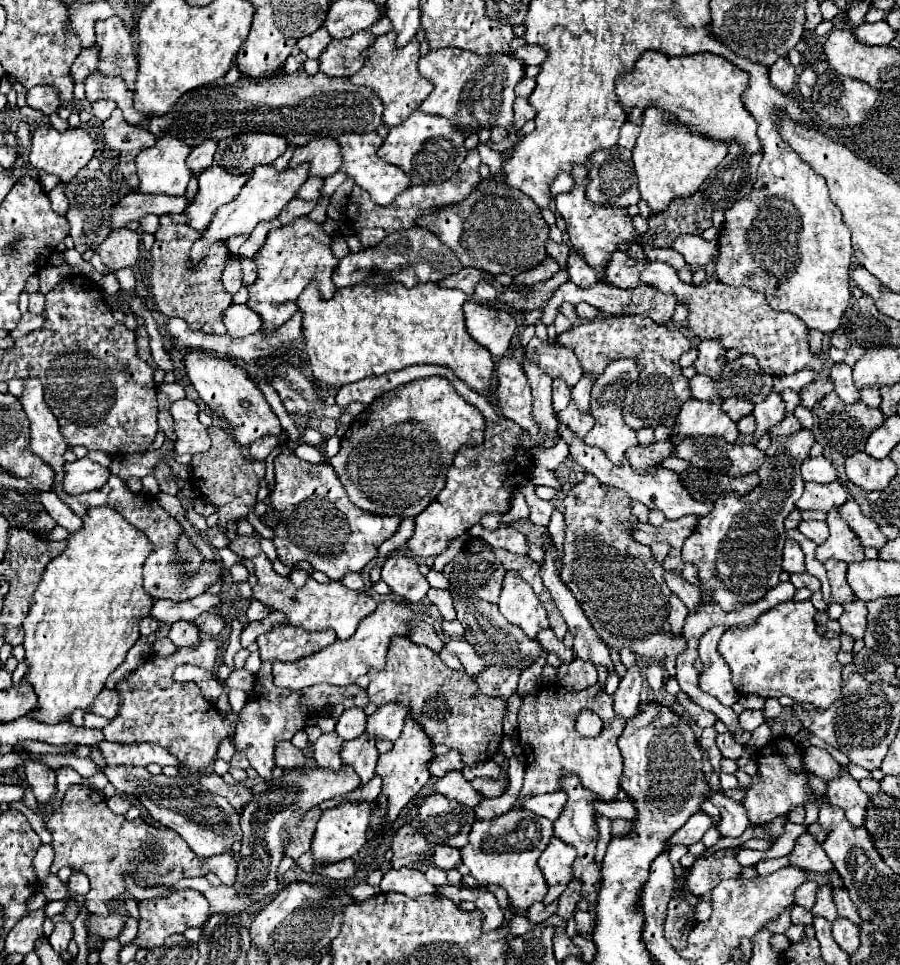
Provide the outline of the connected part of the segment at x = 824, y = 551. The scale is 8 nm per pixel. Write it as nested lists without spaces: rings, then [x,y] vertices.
[[[833,509],[833,513],[827,515],[827,525],[829,525],[829,539],[817,547],[817,559],[819,561],[829,561],[829,559],[837,559],[837,561],[845,561],[845,563],[853,563],[853,561],[863,561],[863,547],[859,545],[859,539],[855,537],[855,533],[851,533],[851,529],[847,529],[847,525],[843,525],[843,519],[839,517],[837,509]]]

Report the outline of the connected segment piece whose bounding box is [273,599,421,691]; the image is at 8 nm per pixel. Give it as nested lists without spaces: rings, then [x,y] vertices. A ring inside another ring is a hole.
[[[387,599],[387,601],[381,601],[377,605],[377,609],[367,615],[353,637],[349,639],[337,639],[333,645],[309,655],[309,657],[303,657],[295,663],[277,663],[273,667],[273,679],[275,679],[275,685],[277,687],[287,687],[287,689],[293,689],[293,691],[299,691],[299,689],[305,689],[309,685],[317,685],[317,683],[329,683],[329,685],[351,685],[355,683],[355,679],[359,675],[365,675],[371,667],[377,667],[381,669],[385,665],[385,655],[387,655],[387,649],[393,641],[393,637],[397,635],[405,635],[409,637],[409,631],[411,631],[411,623],[419,623],[421,621],[421,613],[413,611],[407,603],[403,601],[393,601],[393,599]]]

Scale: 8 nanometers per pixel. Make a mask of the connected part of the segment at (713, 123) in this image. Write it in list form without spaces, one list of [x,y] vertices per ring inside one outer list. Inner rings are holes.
[[[647,51],[637,61],[635,69],[617,79],[617,97],[625,111],[639,107],[657,107],[667,111],[679,127],[701,133],[707,139],[721,143],[737,143],[745,153],[761,153],[761,141],[755,133],[757,123],[743,107],[741,95],[747,89],[747,73],[735,67],[725,57],[713,53],[667,57],[659,51]]]

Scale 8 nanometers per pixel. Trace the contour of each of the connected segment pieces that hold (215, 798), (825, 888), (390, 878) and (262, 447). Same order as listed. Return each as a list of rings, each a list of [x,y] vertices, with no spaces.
[[[105,767],[103,773],[121,795],[135,795],[155,821],[177,831],[199,857],[229,853],[233,843],[241,841],[239,813],[223,797],[203,789],[197,773],[181,771],[177,777],[167,777],[163,773],[151,775],[143,767],[139,769]]]
[[[821,885],[817,889],[817,897],[815,897],[815,905],[813,905],[813,915],[821,915],[827,921],[835,921],[837,919],[837,909],[833,905],[833,893],[829,885]]]
[[[401,867],[401,869],[387,869],[381,879],[381,891],[395,891],[403,893],[411,899],[427,893],[435,893],[435,885],[431,885],[425,875],[417,869]]]
[[[265,437],[263,441],[255,441],[249,445],[249,455],[253,461],[265,461],[265,457],[279,445],[279,437]]]

